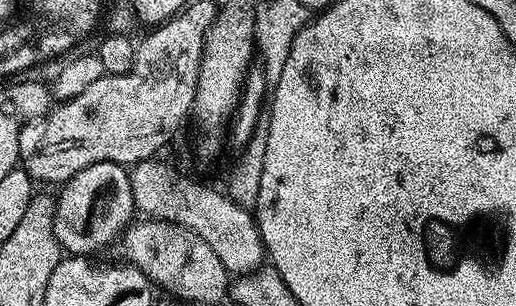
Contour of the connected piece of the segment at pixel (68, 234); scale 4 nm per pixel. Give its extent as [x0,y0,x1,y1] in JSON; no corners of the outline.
[54,162,135,257]

